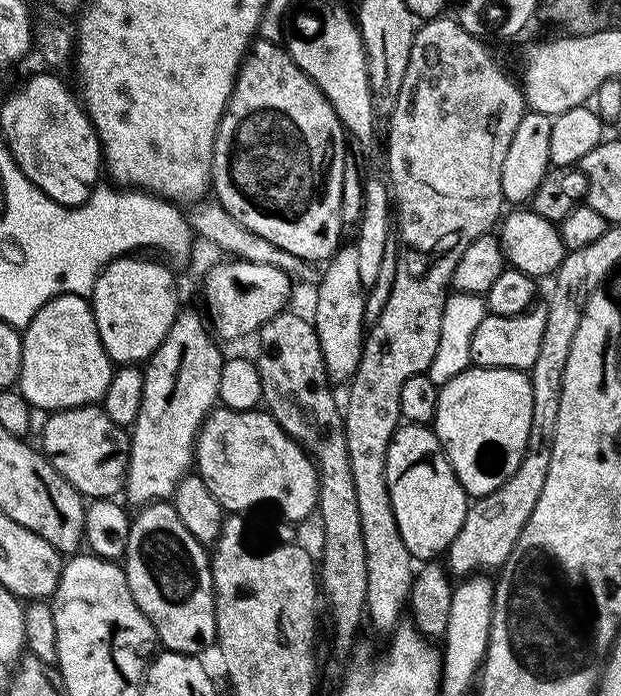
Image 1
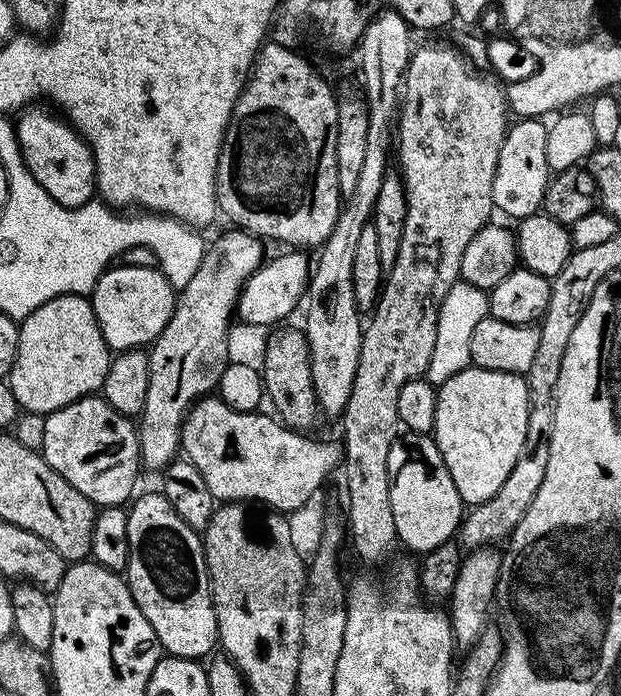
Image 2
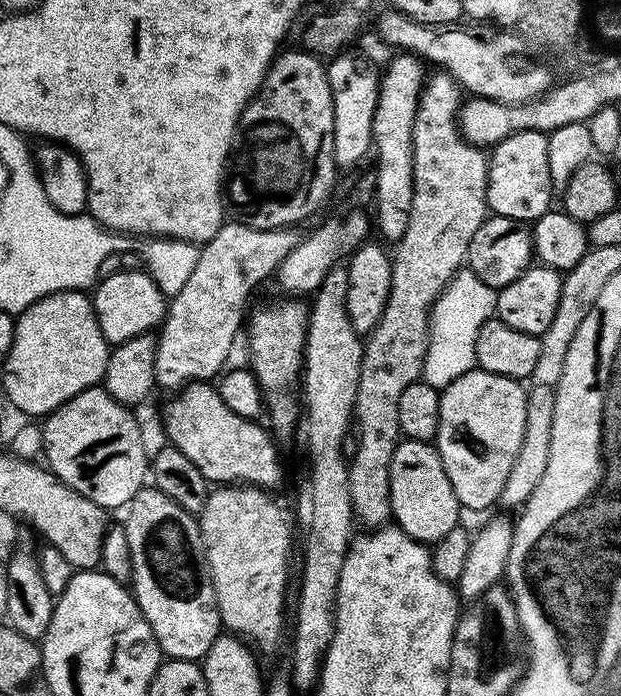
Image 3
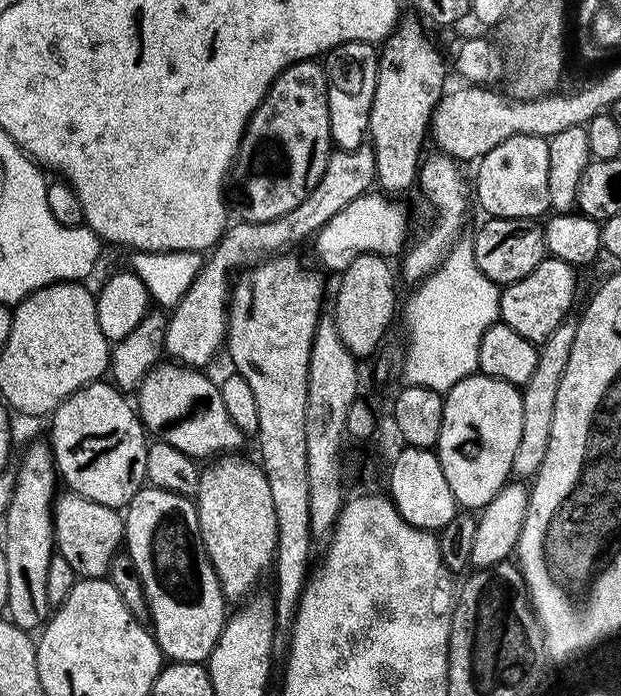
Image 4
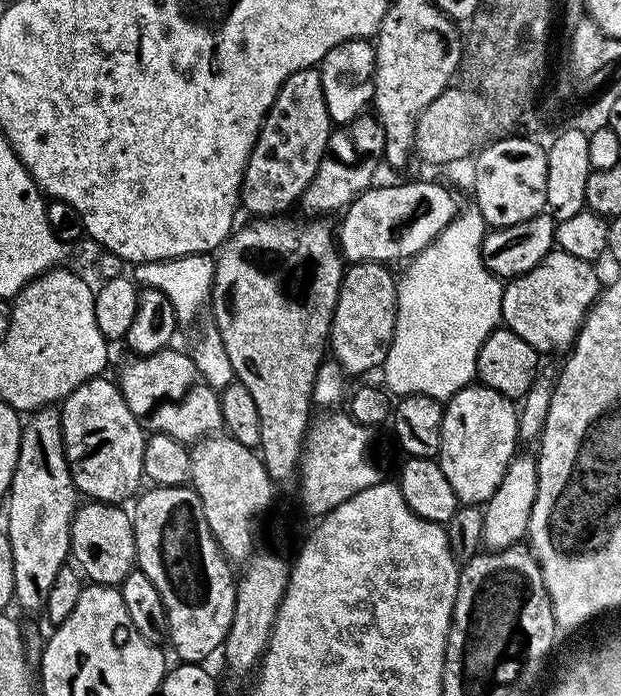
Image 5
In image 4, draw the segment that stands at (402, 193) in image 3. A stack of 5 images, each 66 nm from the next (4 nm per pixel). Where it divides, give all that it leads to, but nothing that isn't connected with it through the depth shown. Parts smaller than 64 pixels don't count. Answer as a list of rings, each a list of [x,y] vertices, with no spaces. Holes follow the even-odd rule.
[[[405,19],[396,31],[383,41],[378,55],[378,82],[374,90],[374,102],[370,106],[370,122],[368,123],[368,136],[374,148],[376,159],[376,179],[378,188],[384,194],[404,192],[408,187],[417,183],[422,163],[424,136],[429,135],[432,112],[436,108],[441,96],[446,91],[444,85],[444,56],[436,49],[436,44],[424,33],[423,23],[415,24],[414,21]]]

